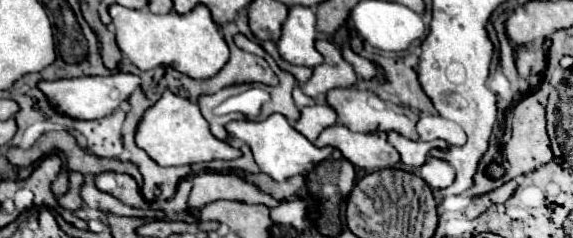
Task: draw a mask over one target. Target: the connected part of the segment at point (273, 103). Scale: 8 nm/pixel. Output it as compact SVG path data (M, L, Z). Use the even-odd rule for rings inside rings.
M276 67L276 73L280 77L280 85L278 87L268 87L268 93L270 93L270 103L264 107L264 113L270 115L270 113L282 113L286 115L288 119L296 119L298 117L298 109L292 101L292 87L296 85L296 79L286 73L286 71L280 71Z

